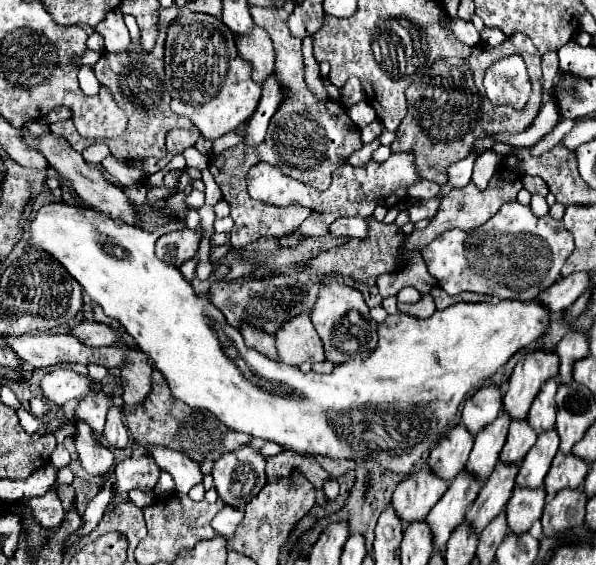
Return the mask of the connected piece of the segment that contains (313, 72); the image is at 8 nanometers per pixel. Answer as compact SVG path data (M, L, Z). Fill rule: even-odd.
M306 37L304 43L302 43L302 55L304 55L304 61L306 61L306 67L304 67L304 79L306 83L312 87L310 91L314 91L314 95L318 95L318 99L326 99L328 93L322 85L322 79L320 79L320 69L318 69L318 63L312 55L312 37Z

